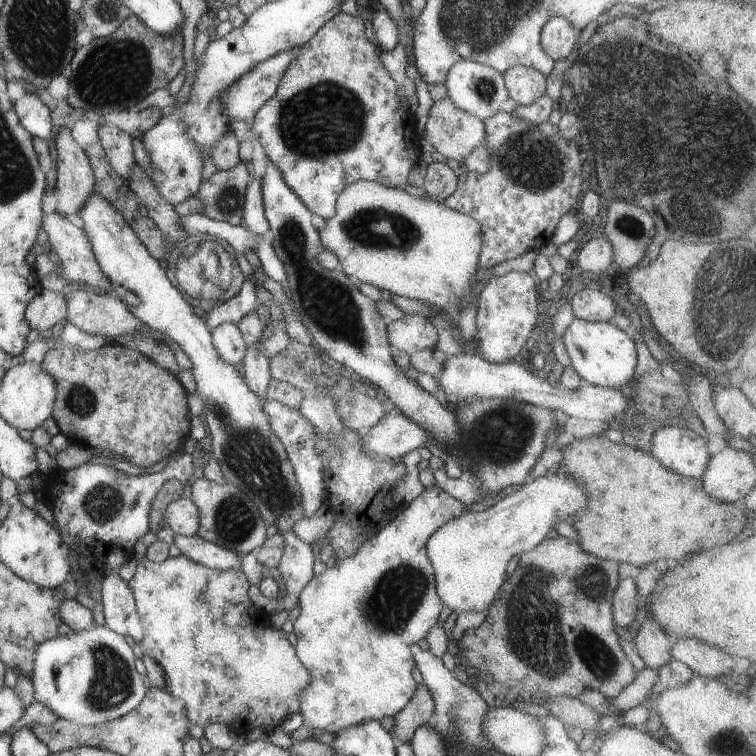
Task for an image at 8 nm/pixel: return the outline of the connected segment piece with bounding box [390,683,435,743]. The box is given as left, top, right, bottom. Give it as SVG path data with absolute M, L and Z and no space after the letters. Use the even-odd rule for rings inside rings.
M424 683L417 685L408 704L394 715L394 725L390 733L403 743L409 743L414 731L428 722L434 709L430 689Z

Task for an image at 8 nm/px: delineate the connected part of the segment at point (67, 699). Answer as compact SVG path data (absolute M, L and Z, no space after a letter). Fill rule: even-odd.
M94 626L90 630L70 635L56 636L38 645L34 659L31 681L35 688L35 701L50 707L58 717L68 719L76 725L96 727L99 724L119 719L134 710L146 696L144 676L138 673L134 662L138 651L130 647L126 638L108 627Z

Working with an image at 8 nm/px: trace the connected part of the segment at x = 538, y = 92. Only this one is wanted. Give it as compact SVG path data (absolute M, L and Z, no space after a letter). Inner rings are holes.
M516 65L503 72L509 97L522 106L535 103L545 93L546 78L541 72L524 65Z

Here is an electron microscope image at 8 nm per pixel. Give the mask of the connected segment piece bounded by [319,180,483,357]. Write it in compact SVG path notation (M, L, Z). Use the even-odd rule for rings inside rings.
M356 181L349 184L336 201L336 214L326 221L326 230L319 232L325 250L333 252L342 265L343 272L391 294L414 298L431 304L437 314L445 313L451 320L463 352L482 353L476 341L465 340L458 326L461 308L472 298L472 286L481 282L477 274L478 260L483 243L481 224L469 214L459 213L429 197L416 197L403 188L385 187L374 181Z

